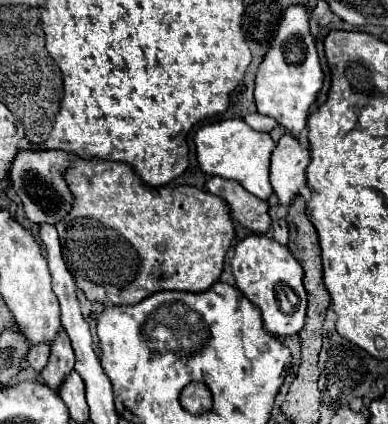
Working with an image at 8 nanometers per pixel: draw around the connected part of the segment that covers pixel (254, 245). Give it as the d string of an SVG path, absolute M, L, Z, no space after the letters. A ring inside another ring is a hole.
M249 234L245 240L241 240L235 246L235 256L231 260L233 276L237 282L237 288L245 294L249 302L253 302L261 310L263 326L273 336L291 336L299 334L299 330L305 324L305 312L307 312L307 294L303 288L303 268L295 260L295 256L287 250L287 246L281 246L279 242L261 236L261 234ZM281 296L289 300L289 304L295 308L293 314L283 312L281 308Z

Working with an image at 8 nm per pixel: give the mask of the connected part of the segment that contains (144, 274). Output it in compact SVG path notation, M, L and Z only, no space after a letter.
M81 160L81 164L73 164L67 174L65 180L69 182L69 188L73 190L75 196L75 204L73 210L69 212L67 218L63 218L63 222L59 222L55 228L59 232L59 240L63 246L63 260L69 268L69 272L75 276L77 286L85 292L85 296L93 302L101 302L101 304L137 304L143 298L161 292L161 290L181 290L181 292L203 292L209 290L221 276L223 272L223 264L225 264L225 256L235 240L235 220L231 218L229 206L225 200L221 200L219 196L213 196L205 190L199 190L195 186L163 186L163 188L149 188L141 182L141 178L133 172L133 168L129 164L123 162L107 162L107 160Z

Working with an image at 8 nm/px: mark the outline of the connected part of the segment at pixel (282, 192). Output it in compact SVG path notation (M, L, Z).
M285 132L271 156L271 186L283 206L289 206L289 202L293 202L305 186L305 170L309 160L309 146Z

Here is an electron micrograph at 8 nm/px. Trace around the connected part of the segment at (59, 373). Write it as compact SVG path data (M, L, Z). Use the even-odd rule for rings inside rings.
M61 328L59 334L53 338L51 344L51 356L47 366L43 368L41 376L45 380L45 384L53 390L59 390L65 374L69 374L69 370L73 370L75 364L75 356L73 356L73 348L71 348L71 340L65 334L65 330Z

